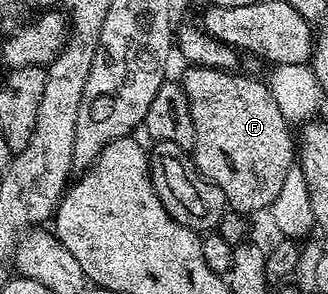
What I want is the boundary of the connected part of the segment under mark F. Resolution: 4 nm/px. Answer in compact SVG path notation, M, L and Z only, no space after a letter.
M194 67L188 68L185 79L183 78L183 86L189 104L191 105L191 119L195 121L195 145L191 152L193 160L197 162L197 167L205 176L216 185L216 187L225 194L226 204L234 211L242 213L250 213L249 211L261 211L272 208L275 197L279 197L279 189L283 186L283 181L287 178L287 173L294 170L295 167L295 135L289 132L291 126L290 120L279 109L279 105L275 101L275 97L271 97L268 86L264 82L261 83L257 79L248 79L245 75L237 75L233 71L220 71L214 67Z

